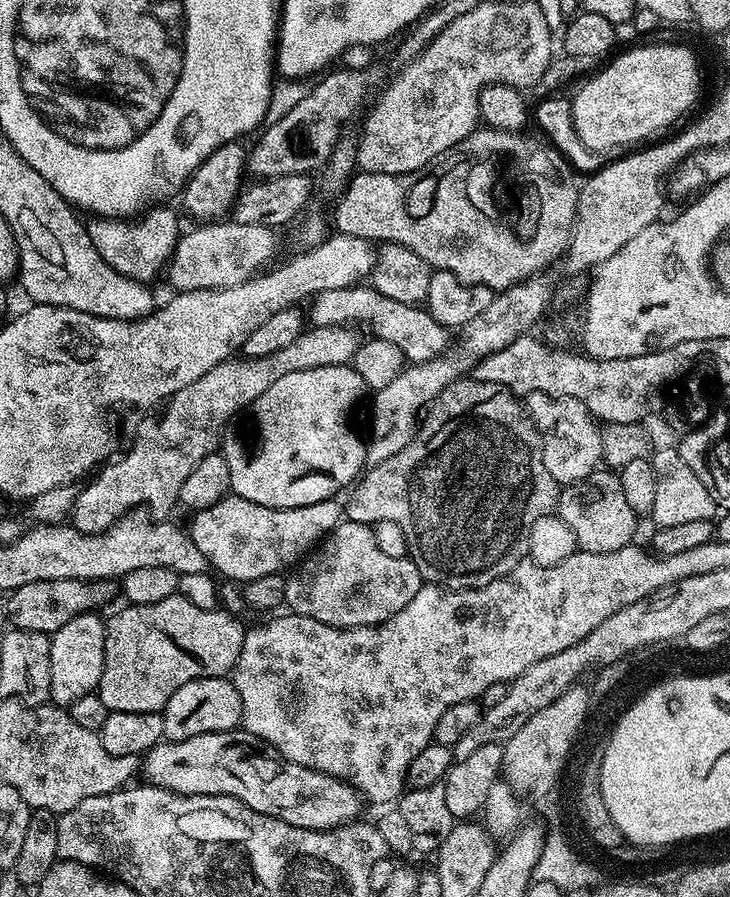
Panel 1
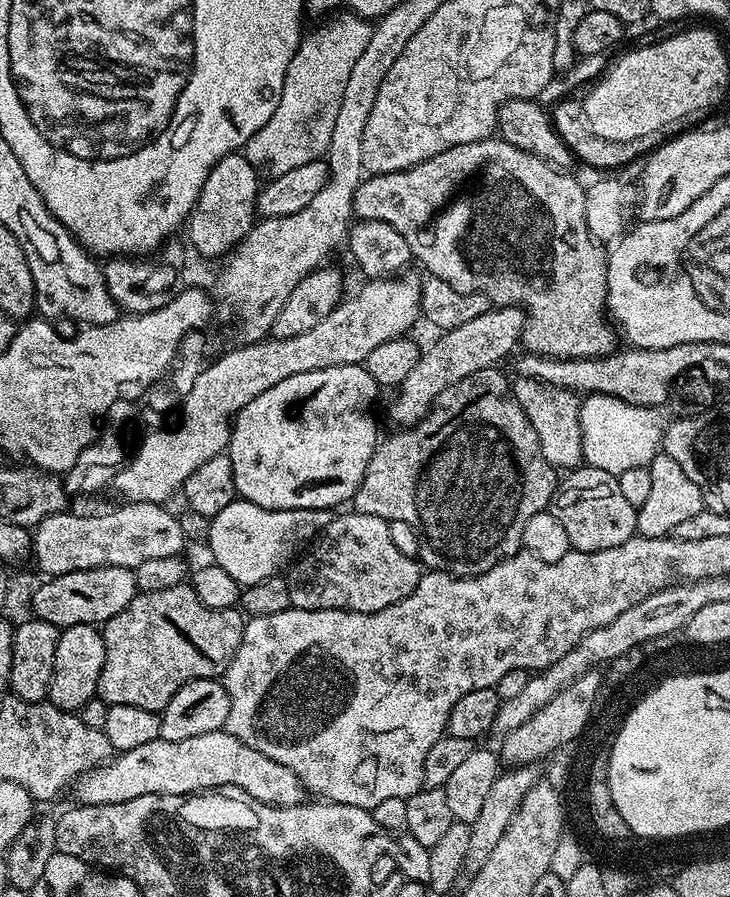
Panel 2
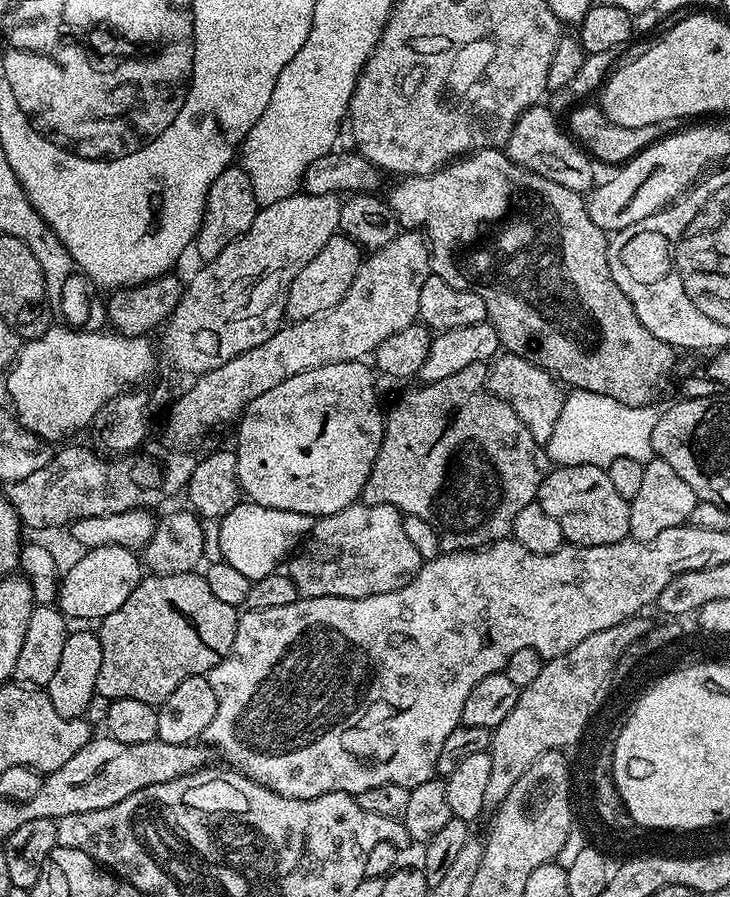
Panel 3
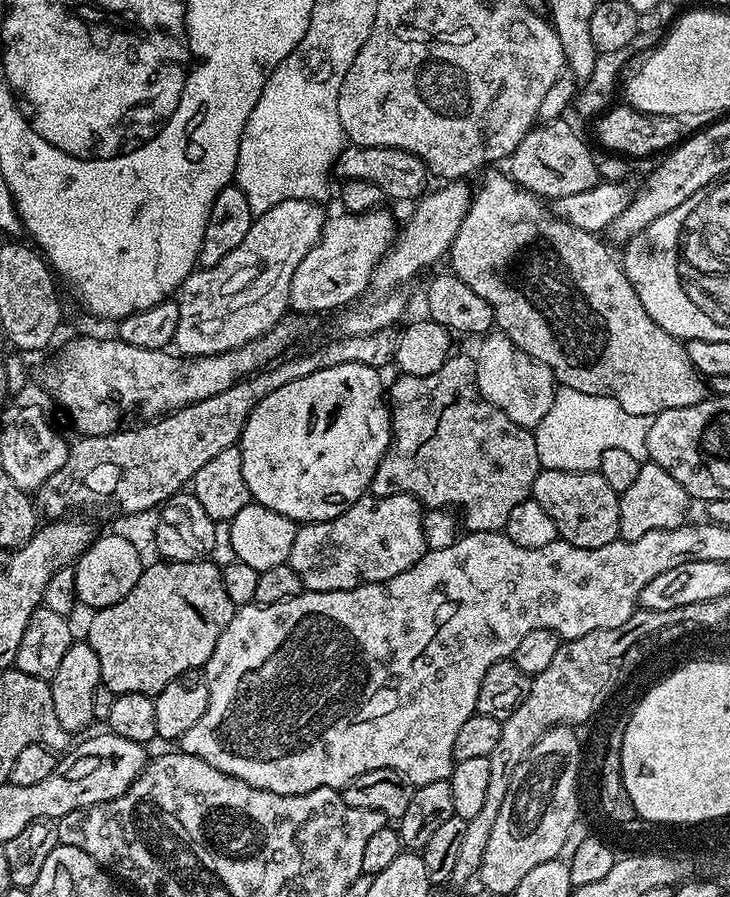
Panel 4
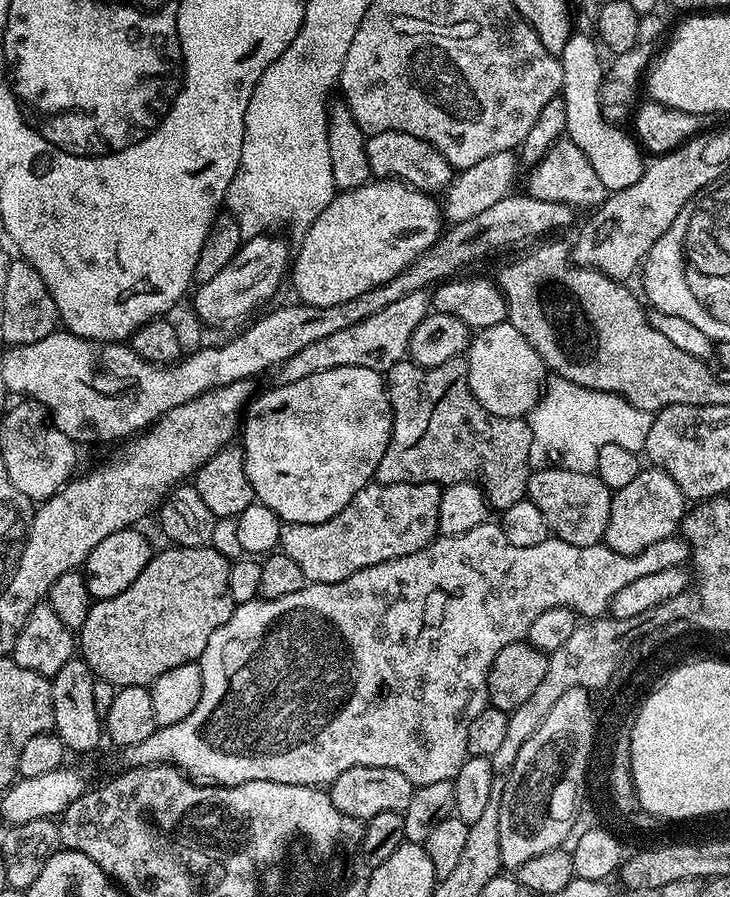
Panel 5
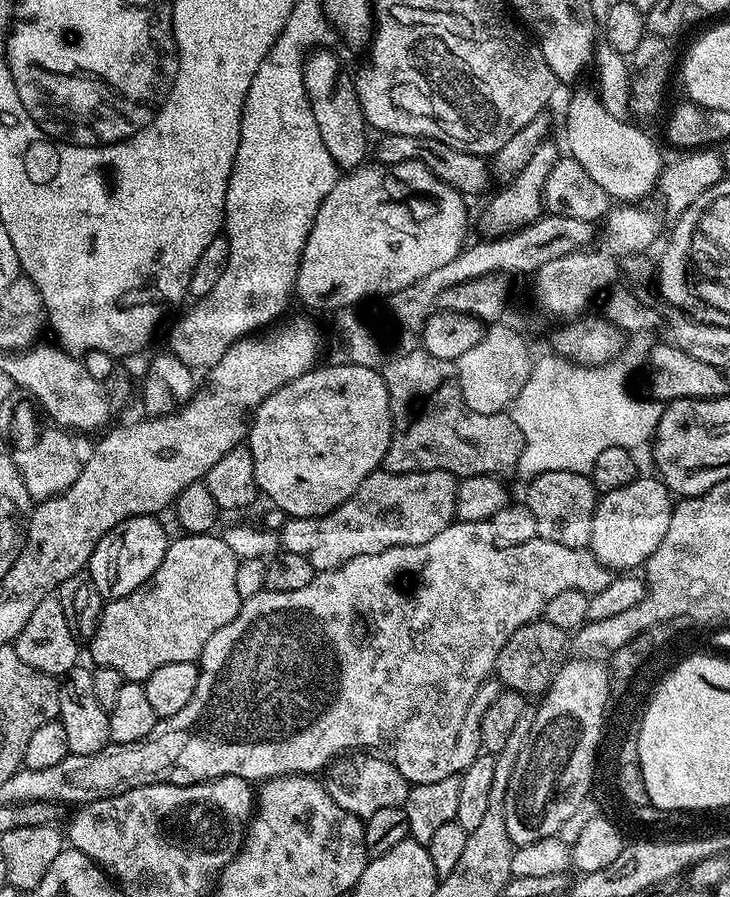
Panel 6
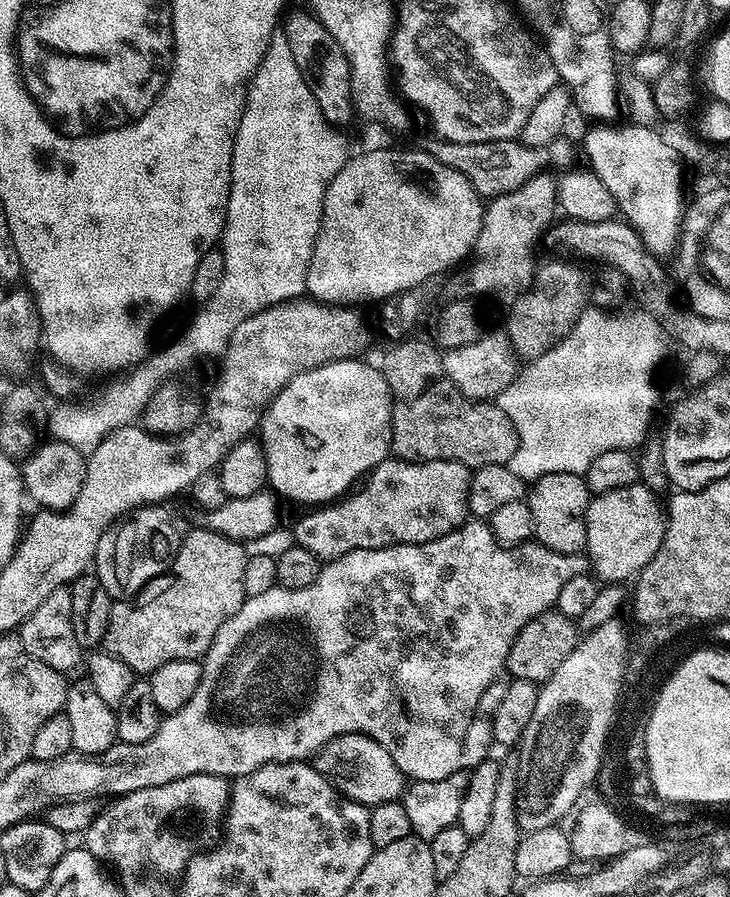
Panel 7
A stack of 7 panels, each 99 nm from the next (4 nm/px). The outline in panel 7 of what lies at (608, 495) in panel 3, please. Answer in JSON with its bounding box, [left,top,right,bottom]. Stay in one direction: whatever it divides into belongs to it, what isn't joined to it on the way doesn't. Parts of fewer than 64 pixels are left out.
[526,472,590,556]

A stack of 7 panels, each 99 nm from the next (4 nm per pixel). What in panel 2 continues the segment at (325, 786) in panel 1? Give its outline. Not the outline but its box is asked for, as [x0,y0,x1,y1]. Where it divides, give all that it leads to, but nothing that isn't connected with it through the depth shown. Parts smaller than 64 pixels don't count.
[70,730,306,806]

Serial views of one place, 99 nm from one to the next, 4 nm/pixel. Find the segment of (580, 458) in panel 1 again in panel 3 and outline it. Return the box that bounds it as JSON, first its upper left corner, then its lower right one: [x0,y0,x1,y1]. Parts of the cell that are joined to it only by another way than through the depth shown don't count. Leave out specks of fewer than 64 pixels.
[488,354,564,445]

